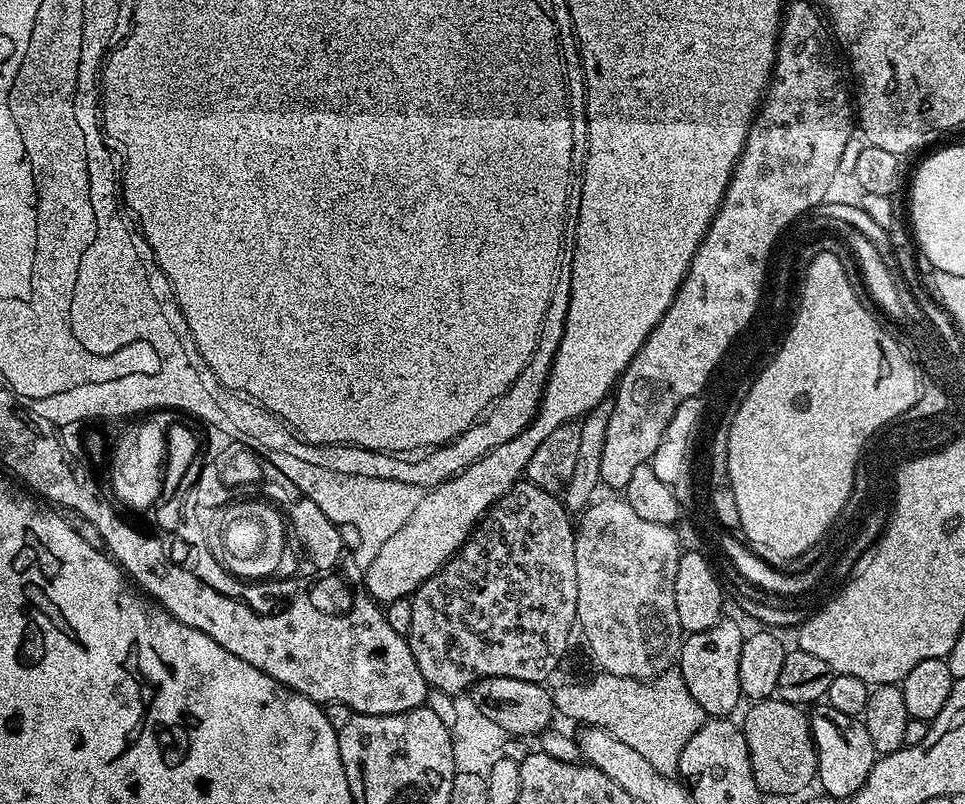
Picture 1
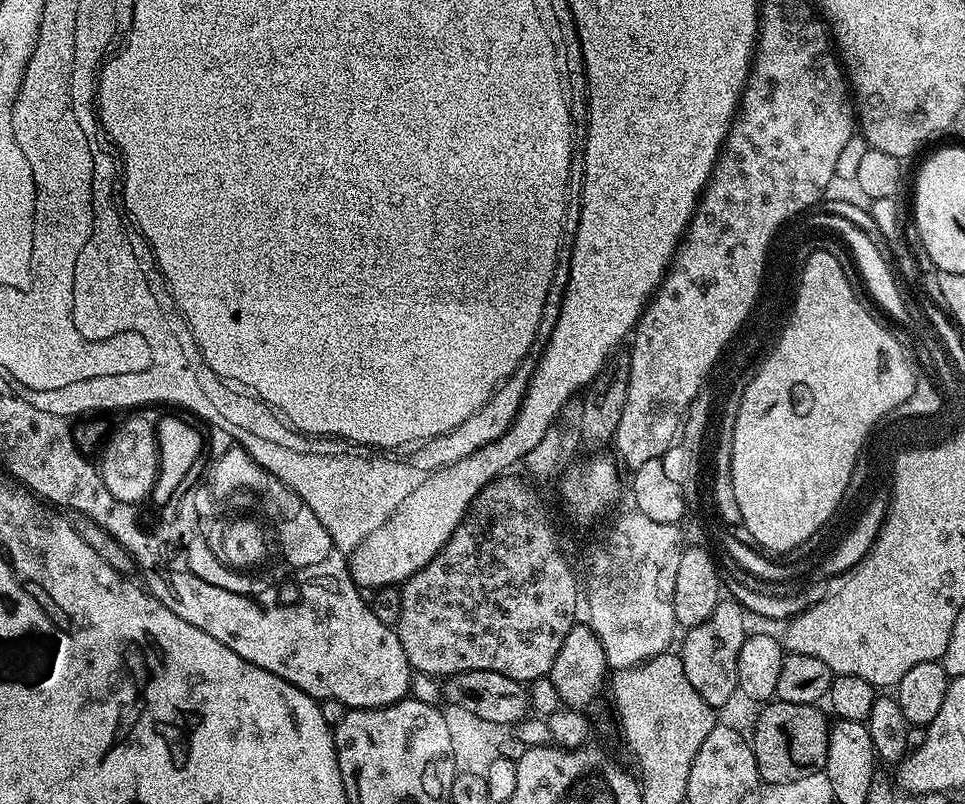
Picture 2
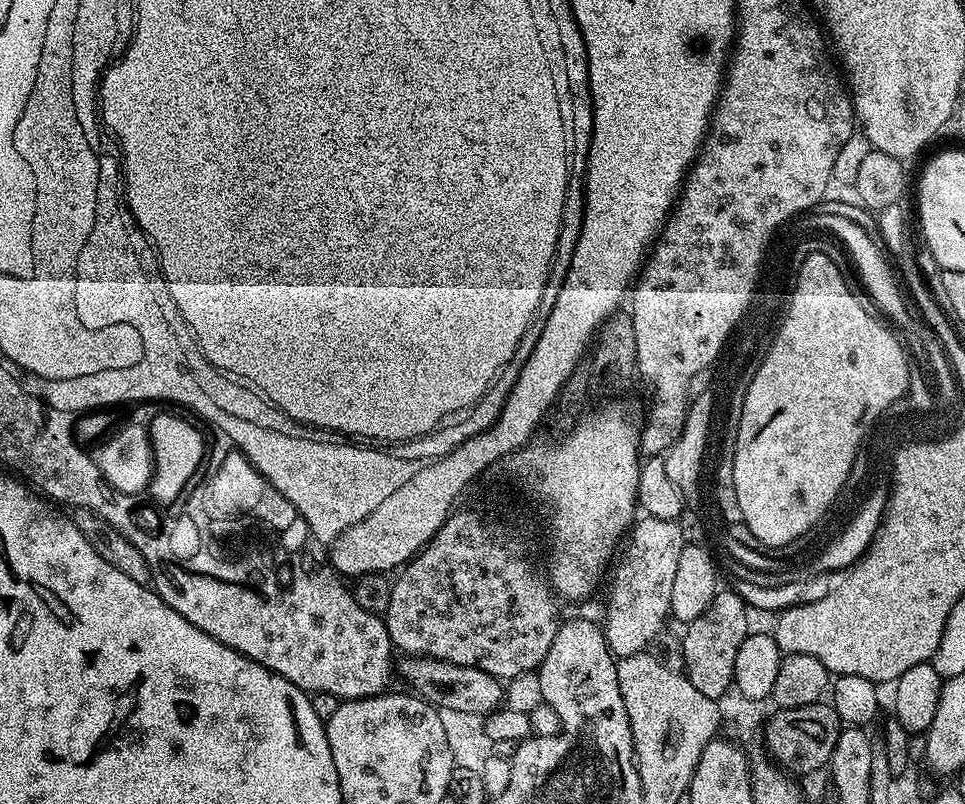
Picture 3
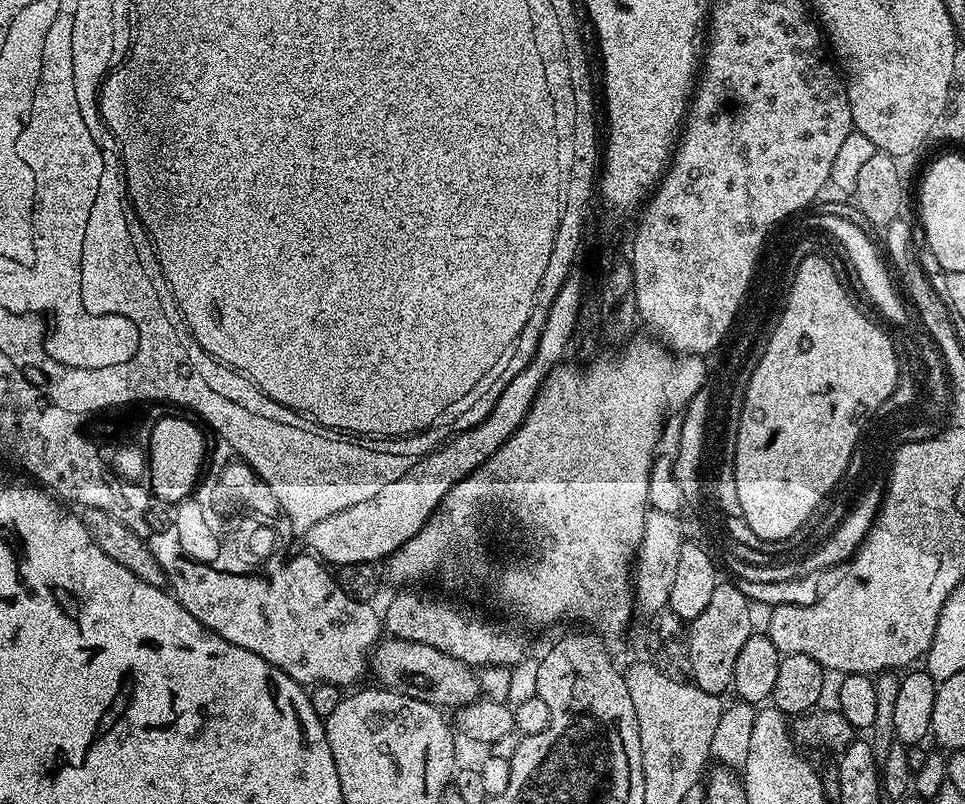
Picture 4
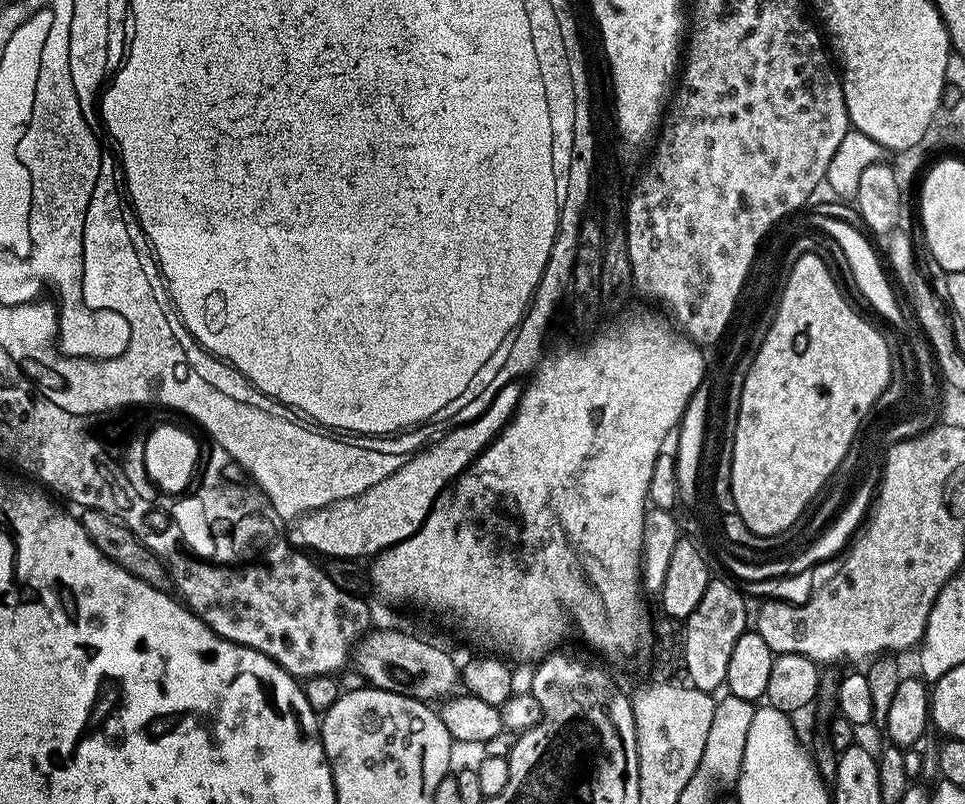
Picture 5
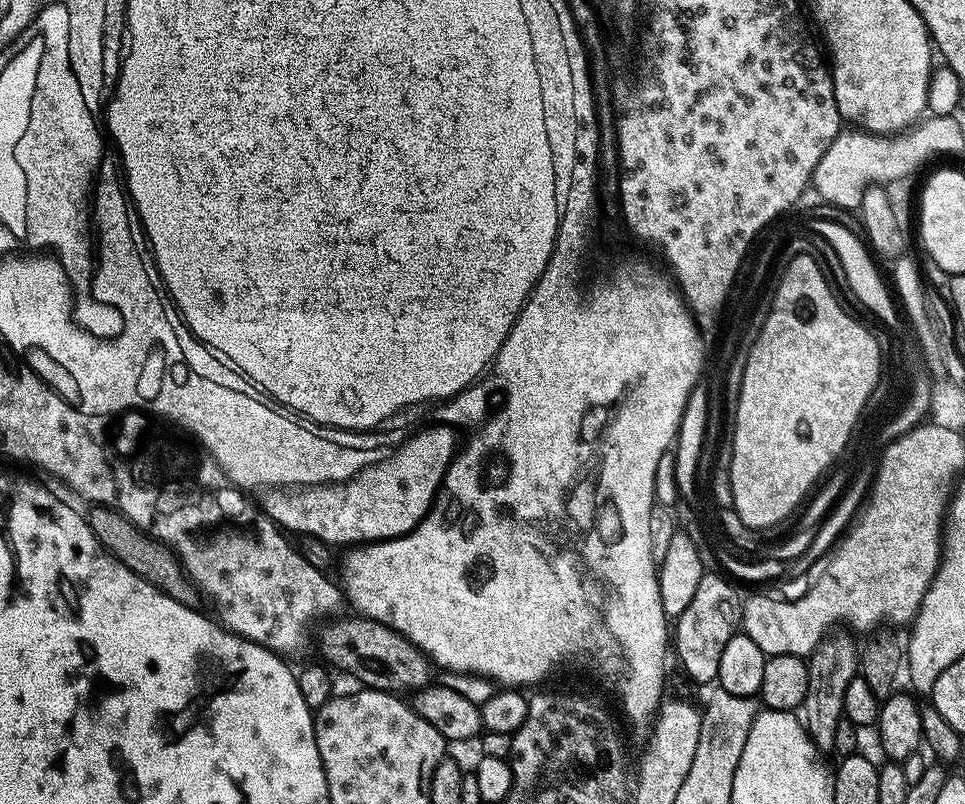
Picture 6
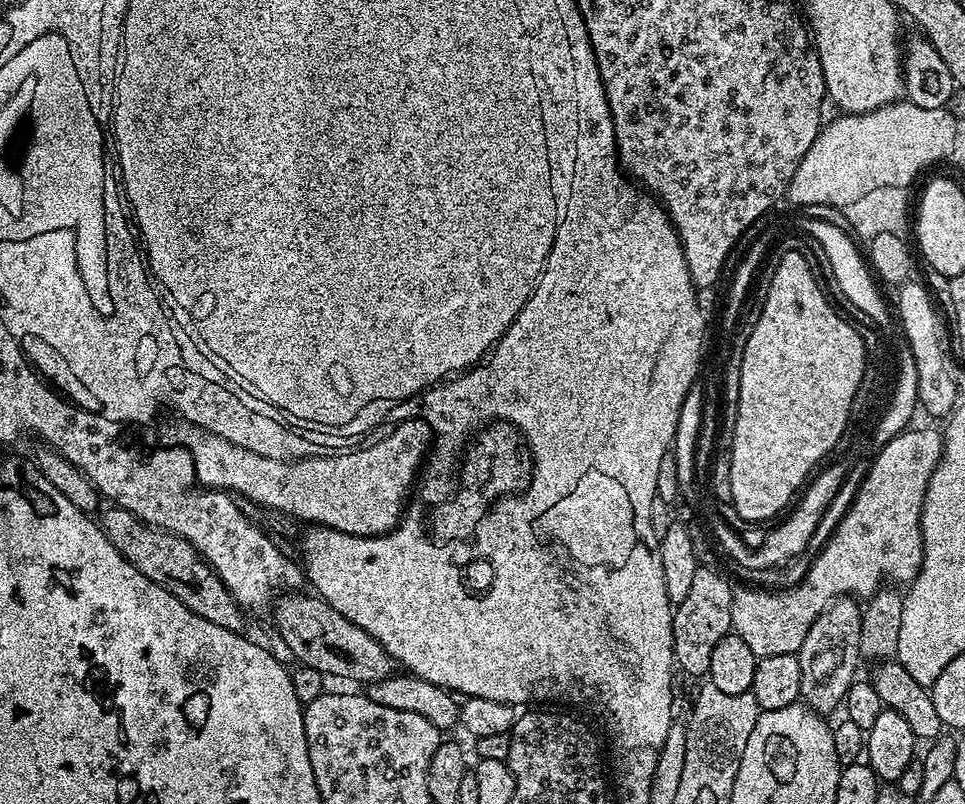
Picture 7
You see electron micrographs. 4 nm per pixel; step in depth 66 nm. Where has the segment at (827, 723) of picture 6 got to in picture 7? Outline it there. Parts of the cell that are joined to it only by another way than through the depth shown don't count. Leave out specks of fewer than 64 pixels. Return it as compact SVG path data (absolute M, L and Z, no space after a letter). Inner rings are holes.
M839 596L828 609L814 620L805 641L796 655L801 667L800 697L812 711L830 716L841 707L844 696L851 684L855 683L856 668L860 663L858 652L859 619L861 617L859 601L853 597Z

